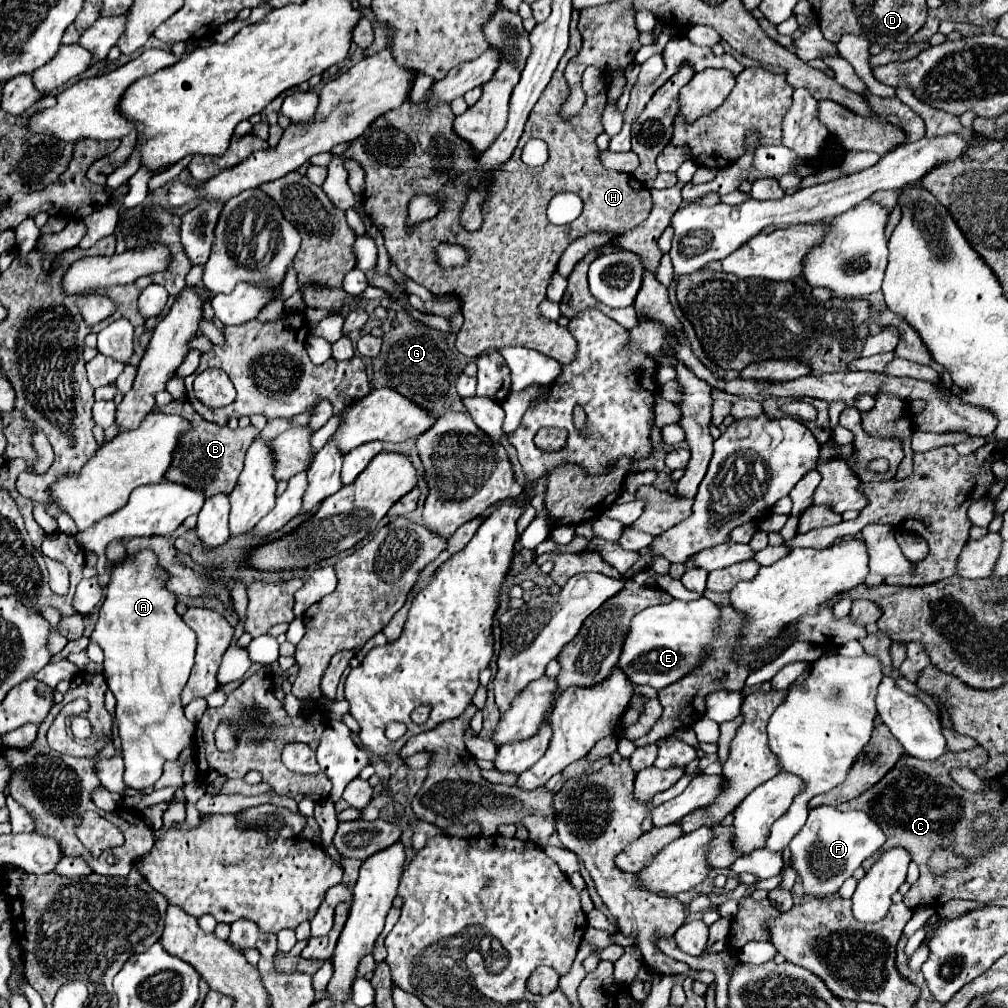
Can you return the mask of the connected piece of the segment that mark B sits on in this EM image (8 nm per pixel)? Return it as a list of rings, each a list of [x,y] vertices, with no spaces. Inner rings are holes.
[[[173,400],[171,404],[167,404],[163,408],[155,408],[155,410],[165,412],[165,414],[179,414],[179,416],[187,418],[189,422],[193,422],[191,434],[185,434],[179,440],[179,450],[175,452],[173,466],[167,472],[165,480],[183,482],[185,486],[195,486],[199,490],[205,488],[207,496],[219,494],[219,492],[229,494],[235,488],[239,472],[243,470],[245,452],[247,452],[249,444],[259,436],[259,430],[255,426],[247,426],[247,428],[239,426],[237,430],[231,430],[229,426],[219,426],[217,422],[209,422],[203,416],[199,416],[187,400]]]

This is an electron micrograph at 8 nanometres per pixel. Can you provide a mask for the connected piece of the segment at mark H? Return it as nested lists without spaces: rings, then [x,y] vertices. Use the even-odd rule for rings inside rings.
[[[573,10],[567,52],[561,58],[551,82],[543,90],[537,106],[531,110],[513,156],[489,178],[479,176],[479,154],[453,130],[455,114],[449,106],[427,110],[423,102],[411,104],[407,100],[397,110],[391,110],[383,114],[383,118],[375,120],[367,128],[367,134],[355,138],[345,152],[345,156],[357,160],[365,170],[367,186],[363,194],[363,206],[367,216],[385,238],[385,248],[391,262],[403,274],[407,274],[433,294],[451,294],[461,300],[465,332],[457,334],[455,346],[465,356],[477,356],[489,348],[523,346],[539,350],[559,360],[561,364],[571,364],[577,354],[575,338],[565,327],[541,316],[539,304],[547,300],[545,290],[557,270],[557,262],[565,248],[573,240],[589,232],[609,232],[611,240],[590,251],[575,266],[561,302],[563,316],[573,318],[581,310],[595,308],[619,322],[623,328],[631,330],[638,322],[638,315],[645,320],[662,323],[675,338],[681,336],[683,324],[673,314],[667,287],[653,276],[653,272],[645,270],[634,304],[626,308],[603,306],[595,302],[589,292],[587,272],[590,264],[601,254],[623,250],[615,244],[615,240],[623,232],[639,226],[649,216],[651,194],[631,174],[605,170],[597,160],[595,136],[603,132],[603,128],[599,126],[599,106],[603,106],[603,100],[607,98],[607,82],[599,68],[591,66],[585,72],[587,102],[581,114],[569,122],[563,122],[559,118],[559,108],[567,98],[567,82],[563,78],[563,70],[582,45],[582,36],[577,27],[579,16],[579,11]],[[531,138],[541,138],[547,142],[549,160],[541,168],[529,168],[521,162],[521,150]],[[471,188],[487,192],[481,210],[483,226],[475,232],[469,232],[461,226],[463,206]],[[559,192],[575,192],[583,200],[581,218],[573,220],[567,226],[555,226],[547,220],[547,206]],[[419,194],[437,198],[441,202],[441,210],[437,212],[437,216],[423,220],[417,226],[409,226],[407,206],[409,200]],[[439,242],[459,242],[463,246],[471,246],[469,266],[459,270],[443,270],[435,266],[433,250]]]

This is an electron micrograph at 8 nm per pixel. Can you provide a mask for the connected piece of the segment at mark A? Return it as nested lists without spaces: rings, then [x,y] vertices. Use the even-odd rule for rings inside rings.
[[[141,550],[135,558],[127,558],[123,564],[115,566],[111,570],[107,598],[91,632],[91,640],[95,640],[105,652],[103,674],[107,686],[117,698],[115,718],[125,760],[125,784],[129,788],[153,786],[163,772],[163,764],[167,760],[179,760],[181,750],[191,746],[195,740],[195,724],[185,718],[185,708],[181,704],[181,690],[195,658],[195,632],[175,612],[177,596],[165,588],[165,576],[167,572],[157,568],[157,560],[151,550]]]

